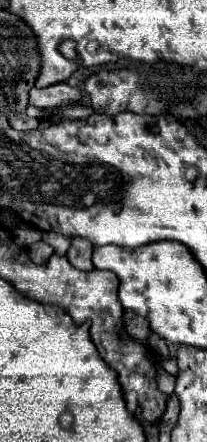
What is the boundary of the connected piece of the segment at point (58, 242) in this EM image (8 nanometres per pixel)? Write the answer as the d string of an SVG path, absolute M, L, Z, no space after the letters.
M52 231L44 233L44 235L42 235L42 241L46 241L48 245L52 245L54 251L60 253L60 255L66 255L66 251L68 251L68 247L70 247L70 239L68 239L68 237L64 237L64 235L60 235L60 233L52 233Z

